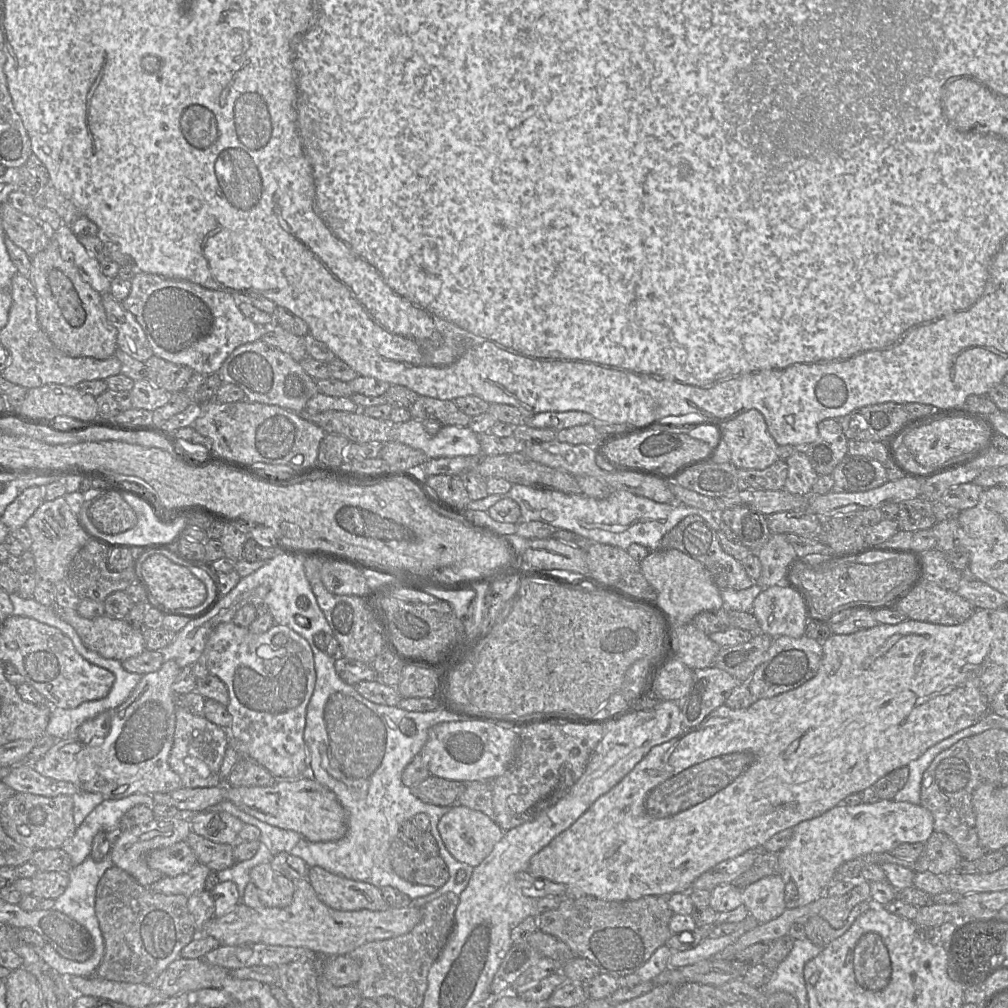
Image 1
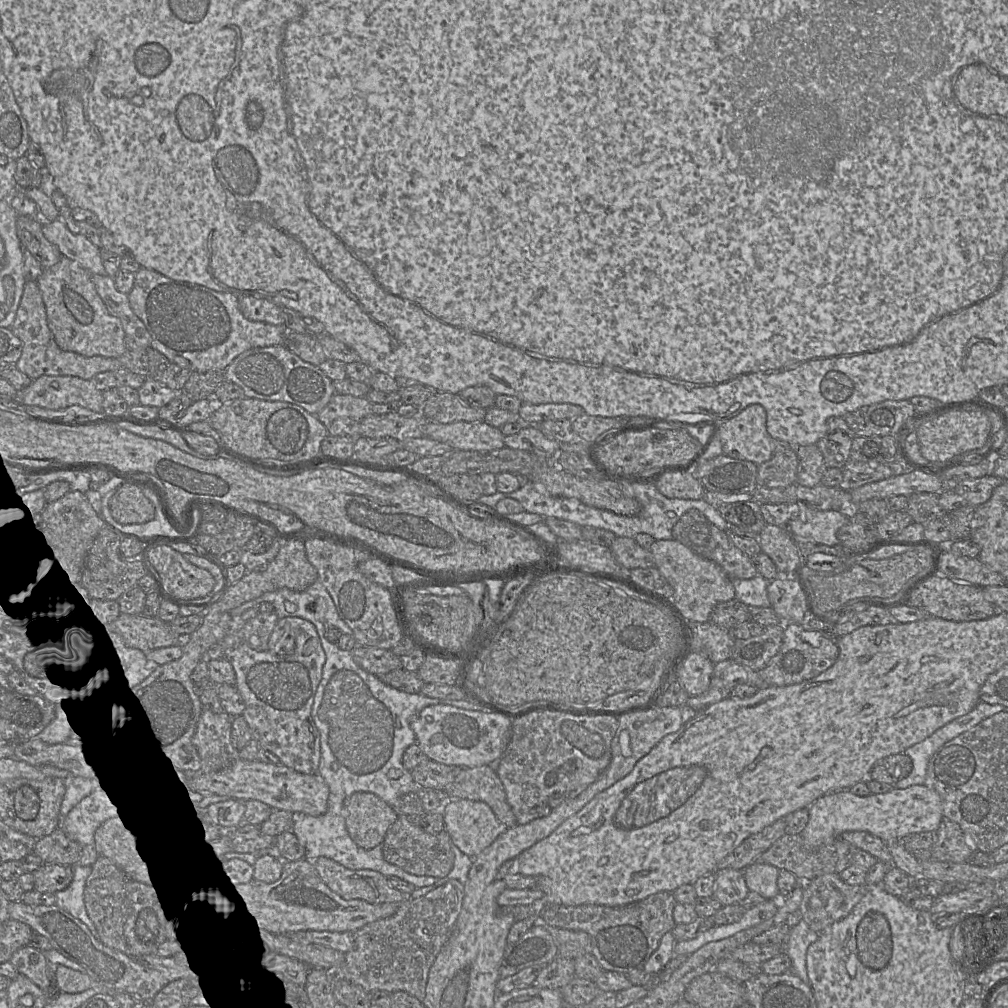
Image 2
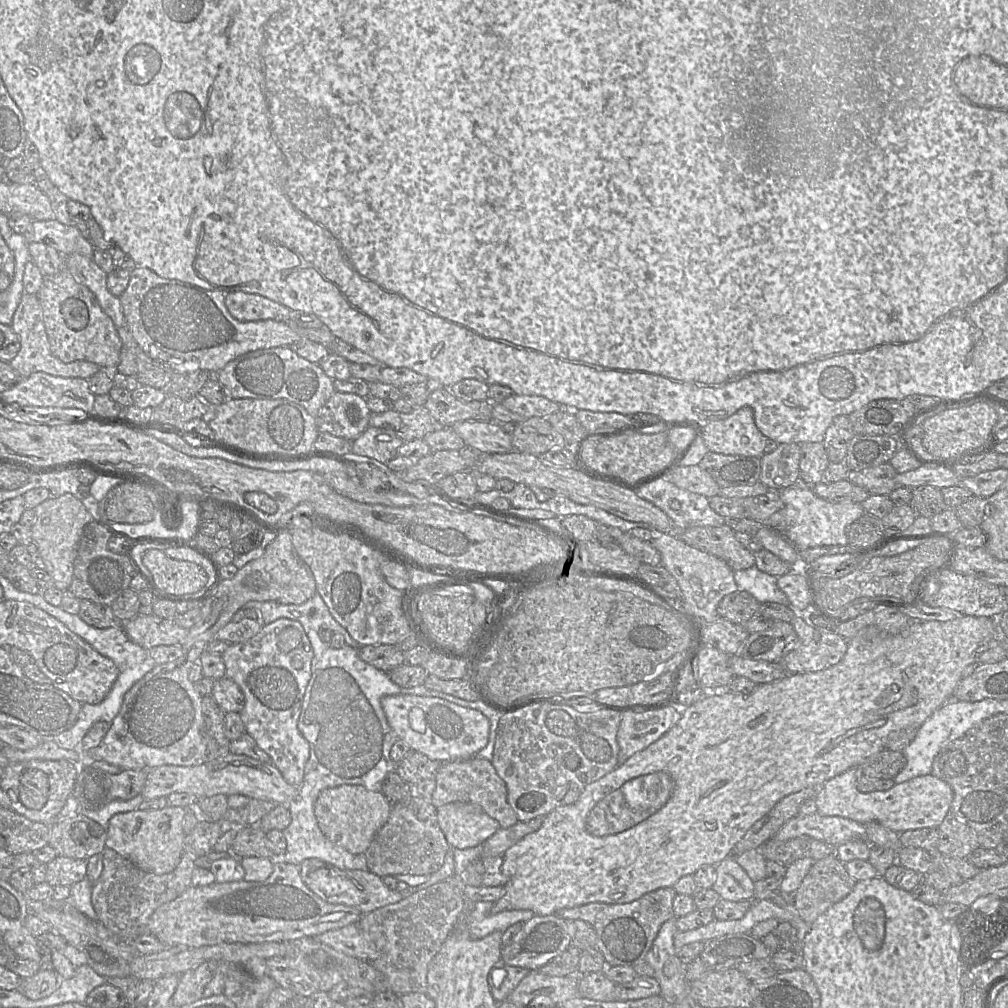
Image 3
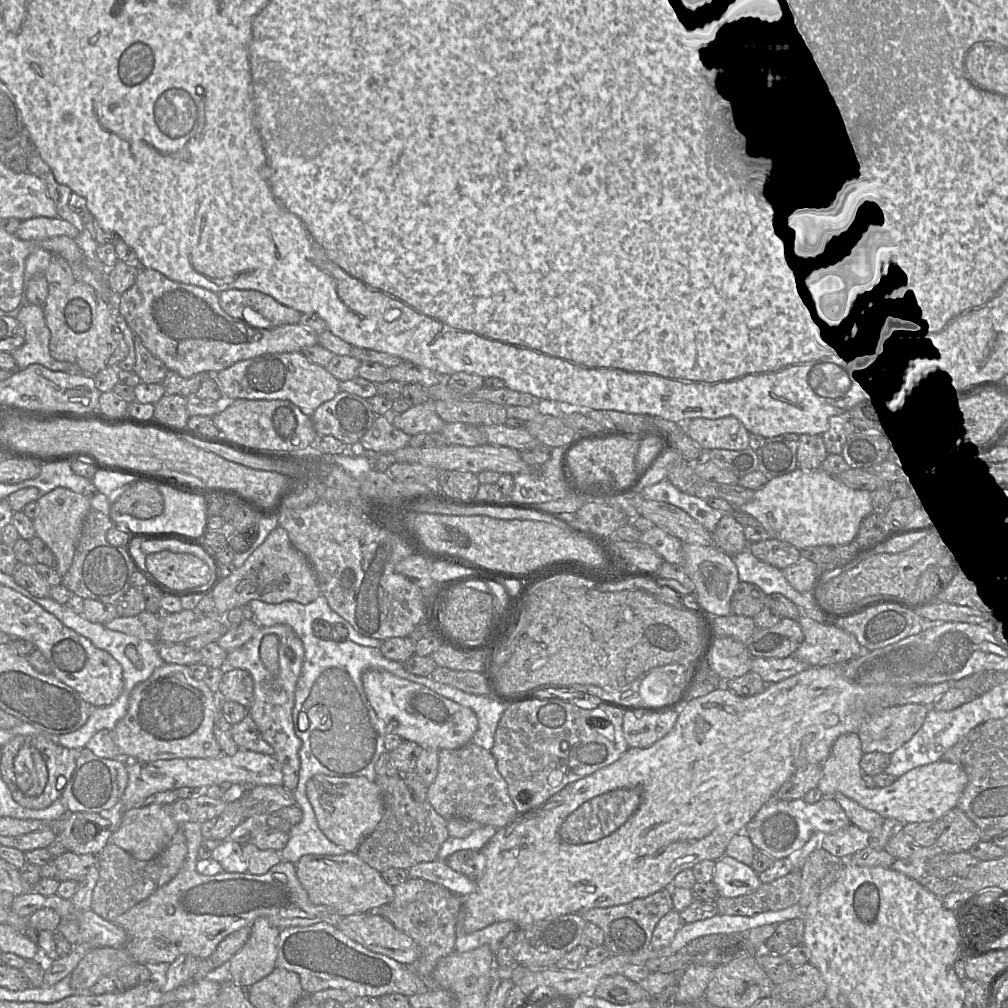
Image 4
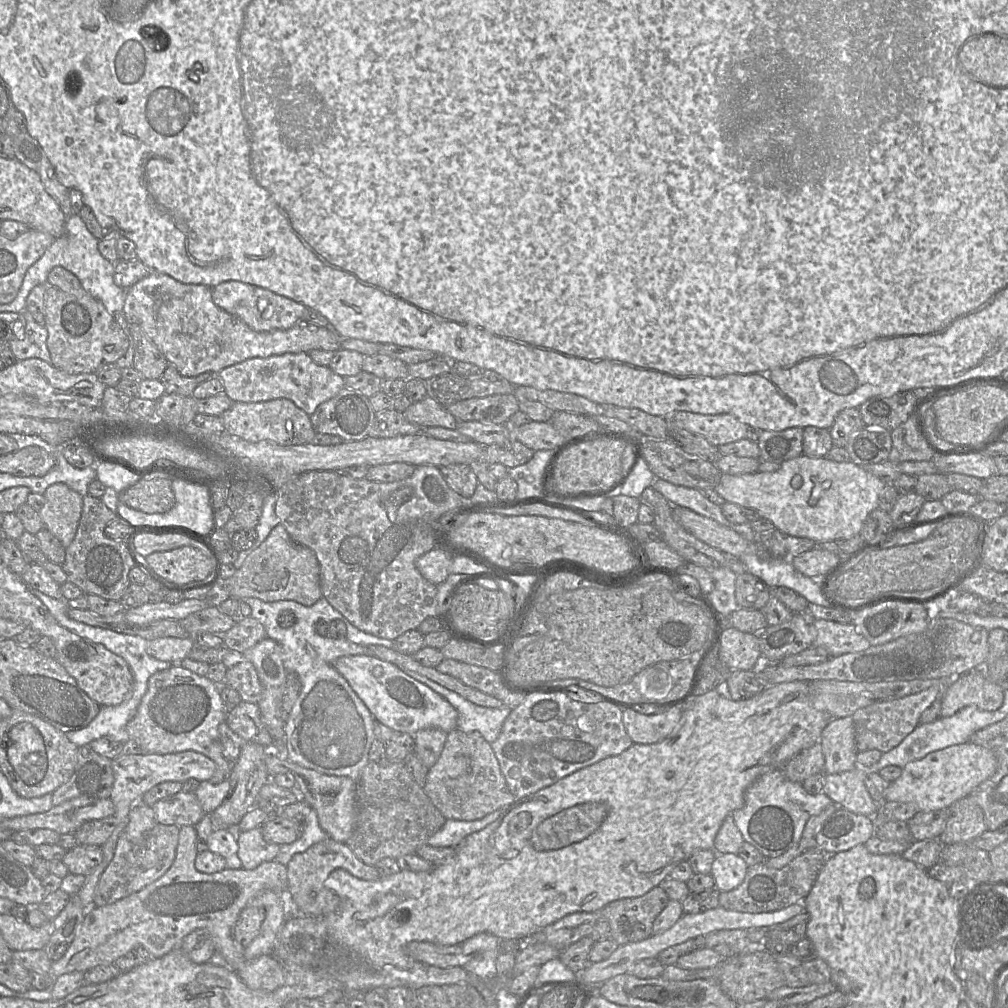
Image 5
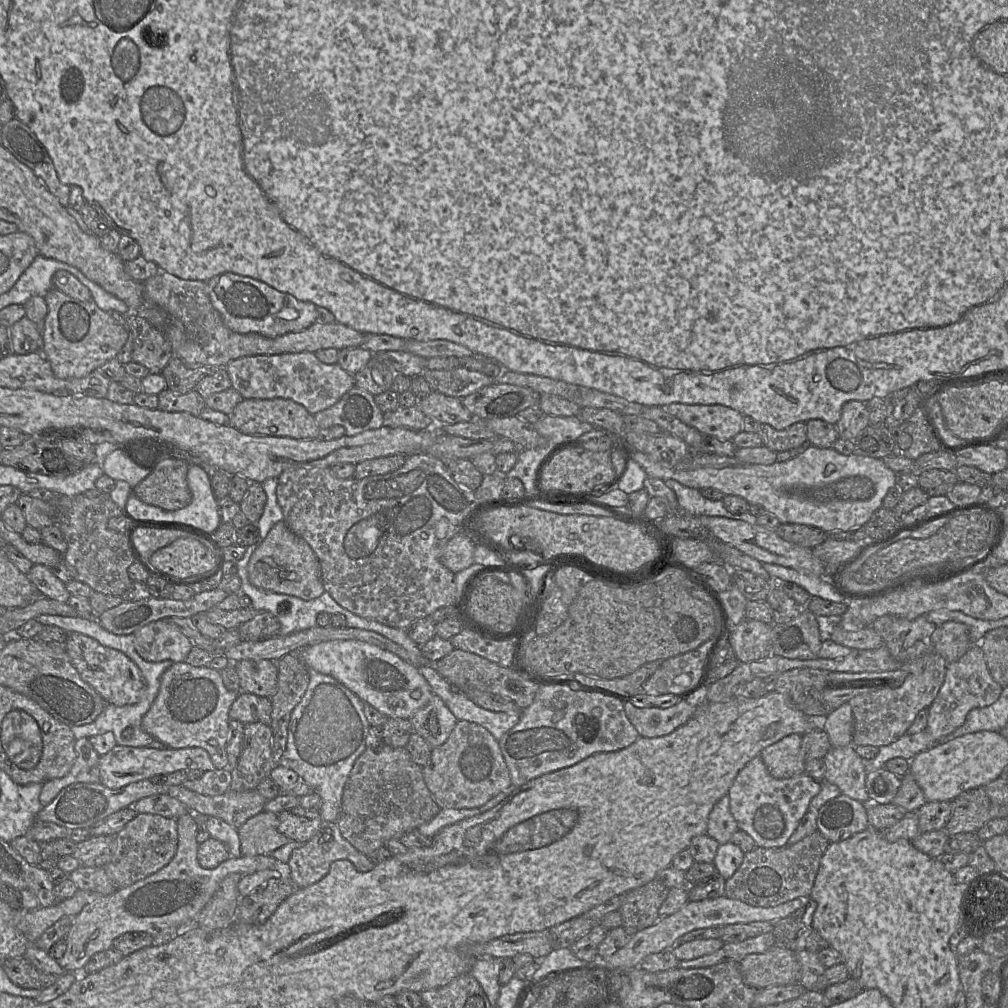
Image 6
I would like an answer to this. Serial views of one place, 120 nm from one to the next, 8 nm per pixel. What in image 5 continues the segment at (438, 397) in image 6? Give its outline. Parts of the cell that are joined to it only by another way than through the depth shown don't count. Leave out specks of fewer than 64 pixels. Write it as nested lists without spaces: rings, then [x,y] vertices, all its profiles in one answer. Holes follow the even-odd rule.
[[[427,396],[423,400],[414,402],[411,406],[402,412],[407,420],[417,424],[421,429],[440,426],[454,429],[460,423],[452,415],[446,406],[435,399]]]

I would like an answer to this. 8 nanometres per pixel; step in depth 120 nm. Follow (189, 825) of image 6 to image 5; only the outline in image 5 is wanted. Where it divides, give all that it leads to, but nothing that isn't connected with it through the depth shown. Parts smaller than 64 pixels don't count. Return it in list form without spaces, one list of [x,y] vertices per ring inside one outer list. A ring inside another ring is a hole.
[[[194,826],[180,827],[175,860],[163,876],[138,892],[112,904],[89,907],[66,953],[52,962],[51,974],[56,978],[73,971],[87,972],[99,965],[114,964],[118,958],[137,947],[143,947],[153,958],[159,958],[180,947],[182,940],[192,931],[205,929],[213,940],[215,951],[223,956],[227,966],[234,970],[250,989],[273,991],[283,986],[286,978],[279,960],[274,955],[263,955],[247,960],[244,956],[245,947],[234,939],[233,930],[242,910],[260,892],[270,889],[279,894],[287,894],[287,867],[274,860],[263,862],[252,870],[243,867],[225,868],[212,874],[202,873],[195,867],[197,842],[198,835]]]

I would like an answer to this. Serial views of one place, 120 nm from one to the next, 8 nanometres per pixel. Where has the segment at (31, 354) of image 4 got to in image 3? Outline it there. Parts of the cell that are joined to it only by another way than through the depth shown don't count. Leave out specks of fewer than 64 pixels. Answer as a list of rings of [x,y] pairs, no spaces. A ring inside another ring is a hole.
[[[23,293],[15,310],[11,327],[21,341],[21,347],[10,364],[20,373],[22,378],[27,378],[35,372],[44,372],[54,376],[89,380],[98,371],[102,370],[99,365],[90,361],[78,360],[64,363],[52,354],[37,294]]]

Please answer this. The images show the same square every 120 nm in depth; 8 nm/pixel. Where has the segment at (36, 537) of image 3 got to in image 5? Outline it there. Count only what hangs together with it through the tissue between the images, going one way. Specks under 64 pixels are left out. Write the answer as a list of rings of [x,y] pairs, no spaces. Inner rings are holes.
[[[64,483],[50,485],[43,494],[44,504],[38,511],[43,528],[52,533],[66,549],[73,541],[83,507],[83,496]]]

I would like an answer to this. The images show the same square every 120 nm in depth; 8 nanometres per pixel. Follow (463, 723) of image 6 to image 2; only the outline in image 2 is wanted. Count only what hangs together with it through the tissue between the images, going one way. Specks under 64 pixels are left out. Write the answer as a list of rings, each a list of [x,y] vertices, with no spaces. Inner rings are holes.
[[[488,765],[462,768],[457,778],[444,789],[451,799],[482,801],[507,828],[516,826],[516,817],[509,805],[504,786]]]

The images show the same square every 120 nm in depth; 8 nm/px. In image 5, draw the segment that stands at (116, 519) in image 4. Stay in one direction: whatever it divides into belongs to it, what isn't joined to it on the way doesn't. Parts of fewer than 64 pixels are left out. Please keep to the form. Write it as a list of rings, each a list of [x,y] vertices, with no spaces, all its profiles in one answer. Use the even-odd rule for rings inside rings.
[[[183,480],[172,481],[172,490],[175,495],[175,505],[165,513],[146,514],[132,509],[124,503],[118,503],[116,514],[119,518],[129,524],[132,529],[137,527],[163,527],[172,526],[183,528],[197,534],[204,534],[210,531],[214,525],[214,509],[211,505],[210,490],[203,486],[193,485]]]

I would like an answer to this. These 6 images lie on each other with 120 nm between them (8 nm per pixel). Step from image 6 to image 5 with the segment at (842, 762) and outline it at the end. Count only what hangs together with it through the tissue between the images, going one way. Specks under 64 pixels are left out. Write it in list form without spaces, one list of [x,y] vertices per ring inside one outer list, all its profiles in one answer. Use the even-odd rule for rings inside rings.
[[[863,768],[839,774],[825,774],[823,792],[834,802],[855,814],[873,817],[878,808],[870,796],[865,783]]]

